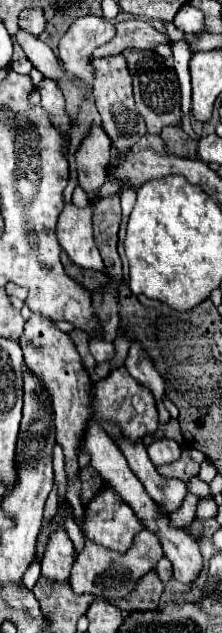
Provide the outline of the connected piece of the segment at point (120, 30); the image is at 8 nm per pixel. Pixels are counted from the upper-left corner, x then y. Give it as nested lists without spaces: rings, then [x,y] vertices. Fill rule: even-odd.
[[[123,20],[117,24],[115,38],[111,42],[99,46],[93,54],[93,58],[121,54],[123,50],[129,48],[129,40],[131,40],[131,48],[137,48],[137,50],[153,50],[159,44],[169,44],[167,34],[157,30],[151,22],[147,22],[147,20]]]

